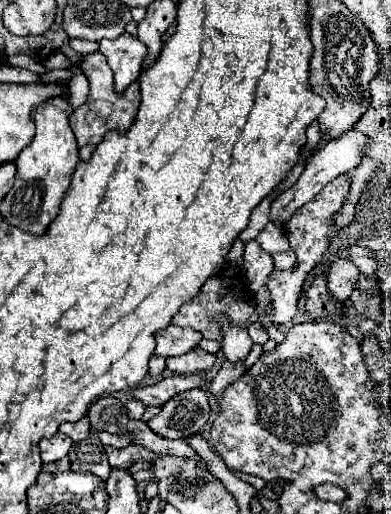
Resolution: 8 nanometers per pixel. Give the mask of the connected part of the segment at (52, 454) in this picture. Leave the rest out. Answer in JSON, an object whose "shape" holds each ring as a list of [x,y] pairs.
{"shape":[[[57,432],[53,438],[39,442],[41,458],[43,458],[43,462],[57,462],[67,456],[71,446],[73,446],[73,440],[69,440],[69,436],[61,436],[61,432]]]}

